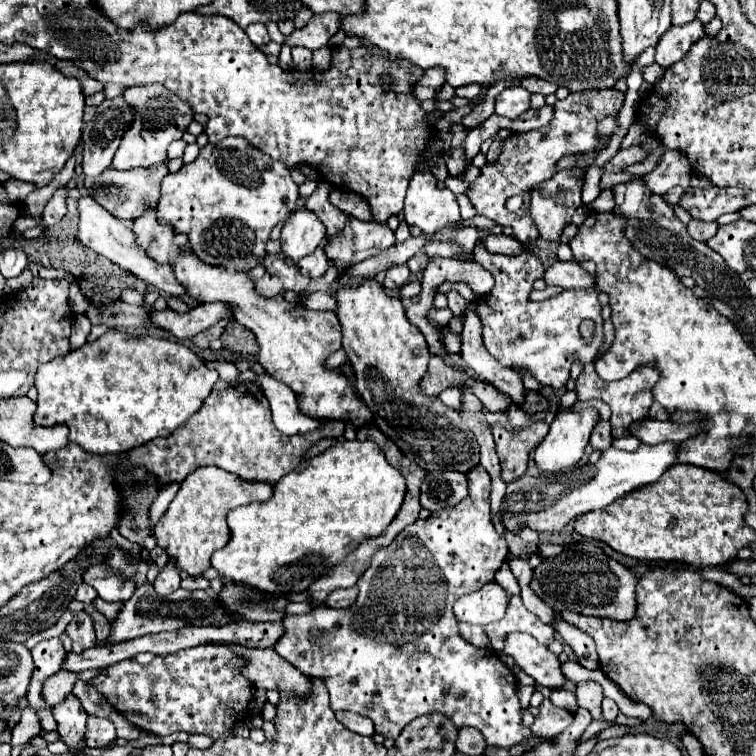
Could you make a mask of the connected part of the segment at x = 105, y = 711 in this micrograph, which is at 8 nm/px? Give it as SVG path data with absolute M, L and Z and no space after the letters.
M78 680L72 689L72 693L80 699L82 707L84 707L86 713L90 713L90 715L110 717L110 715L116 713L116 709L112 709L112 705L108 705L108 701L104 701L102 695L85 681Z

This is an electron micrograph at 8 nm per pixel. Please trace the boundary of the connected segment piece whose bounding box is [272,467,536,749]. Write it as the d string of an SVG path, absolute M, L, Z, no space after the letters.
M476 467L468 473L470 479L470 495L466 499L462 499L458 505L442 509L432 513L428 519L418 519L416 523L408 525L388 547L380 547L380 551L376 551L376 555L372 557L370 567L364 571L364 575L358 579L358 601L348 607L346 611L318 611L318 607L312 607L312 611L304 613L304 615L286 615L284 617L284 635L276 641L276 647L272 647L282 659L286 659L288 663L292 663L294 667L298 667L304 675L308 677L322 677L326 681L326 687L330 691L330 707L332 711L352 711L358 715L364 715L368 719L372 719L376 733L382 733L384 737L398 737L400 731L418 715L428 715L428 713L442 713L448 715L454 725L458 729L462 727L476 727L488 745L496 745L496 747L504 747L510 749L514 745L526 743L530 737L536 737L532 733L530 727L522 727L522 715L520 715L520 701L518 701L518 681L512 675L512 671L508 669L508 665L504 665L498 657L498 653L494 649L478 649L470 643L464 643L464 639L460 639L458 635L458 621L452 613L452 605L456 599L460 599L462 595L474 593L480 587L484 587L484 583L494 581L496 571L500 569L500 565L508 559L508 545L502 537L496 535L492 523L490 523L490 475L486 473L486 469Z

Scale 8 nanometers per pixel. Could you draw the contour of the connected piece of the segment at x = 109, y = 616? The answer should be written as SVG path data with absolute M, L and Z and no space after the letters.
M98 597L92 601L92 605L106 617L106 621L110 623L112 619L116 619L116 615L120 613L120 607L124 605L124 603L104 603L104 601L100 601Z

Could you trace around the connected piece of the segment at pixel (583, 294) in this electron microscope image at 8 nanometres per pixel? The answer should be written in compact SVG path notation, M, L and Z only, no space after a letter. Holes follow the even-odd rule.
M476 245L474 261L488 269L496 279L496 287L492 289L492 293L478 301L480 307L476 307L476 311L484 325L484 345L488 353L494 355L502 365L528 369L542 385L558 389L570 379L570 365L574 359L580 359L584 363L594 361L604 345L604 321L600 315L602 307L596 287L562 291L546 301L528 301L532 283L544 273L544 265L534 253L522 251L520 255L504 257L490 255L482 245ZM582 319L592 319L596 323L592 345L586 345L578 333L578 325Z

